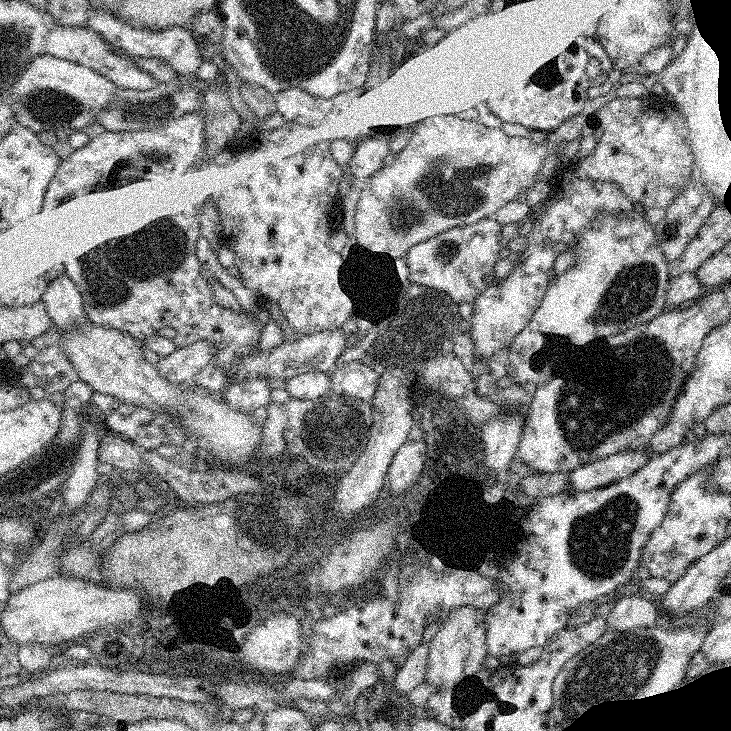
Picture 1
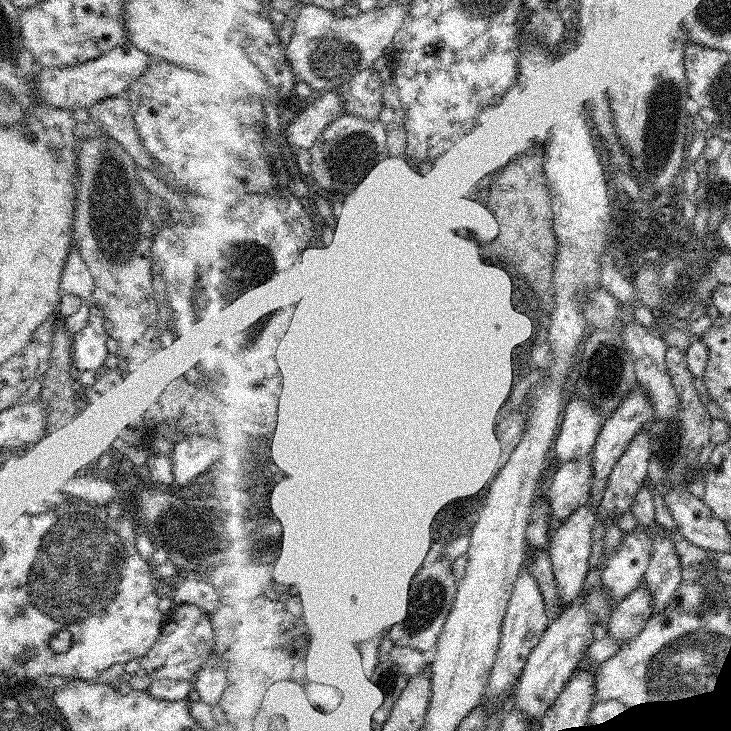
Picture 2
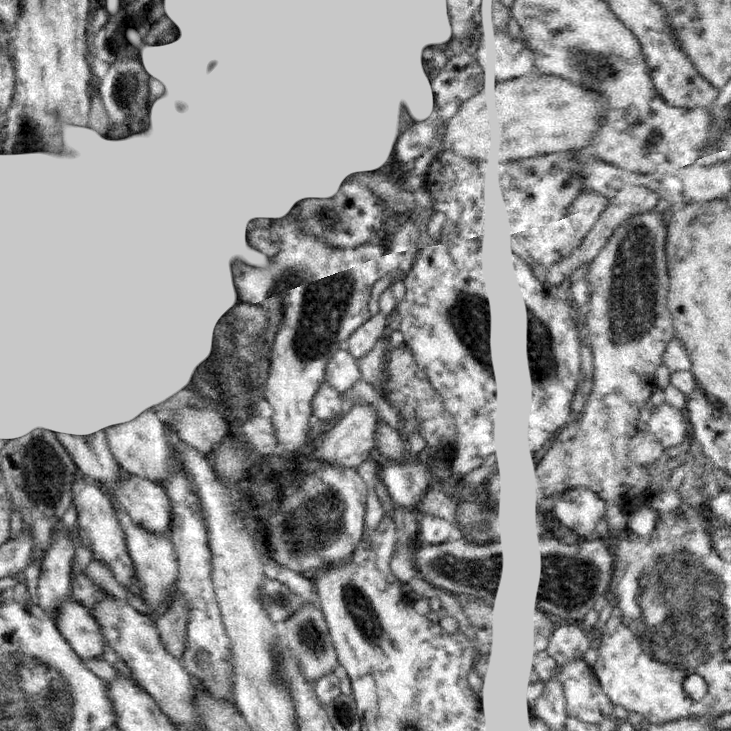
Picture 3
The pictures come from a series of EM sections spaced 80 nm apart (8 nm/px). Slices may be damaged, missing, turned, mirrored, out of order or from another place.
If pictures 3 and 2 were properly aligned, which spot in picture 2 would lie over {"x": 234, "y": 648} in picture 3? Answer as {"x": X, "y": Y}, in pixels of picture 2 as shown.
{"x": 499, "y": 614}

